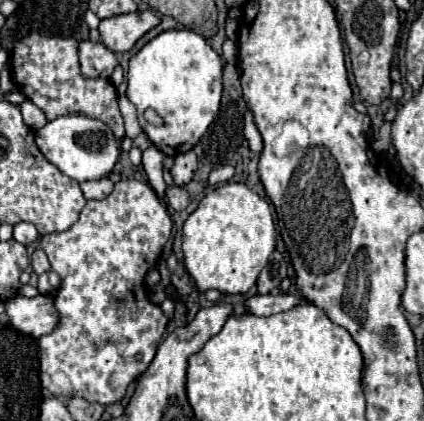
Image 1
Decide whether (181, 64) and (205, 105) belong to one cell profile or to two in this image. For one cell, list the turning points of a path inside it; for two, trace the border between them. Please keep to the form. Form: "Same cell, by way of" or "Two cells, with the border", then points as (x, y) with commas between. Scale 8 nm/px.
Same cell, by way of (181, 73), (200, 83)

